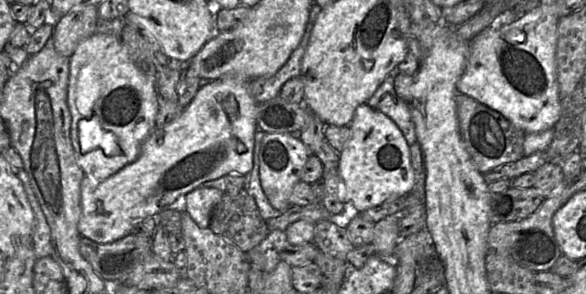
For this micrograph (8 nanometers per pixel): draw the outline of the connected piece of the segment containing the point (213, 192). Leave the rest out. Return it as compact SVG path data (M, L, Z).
M199 186L182 198L183 210L200 228L207 228L213 209L222 196L223 192L216 188Z

